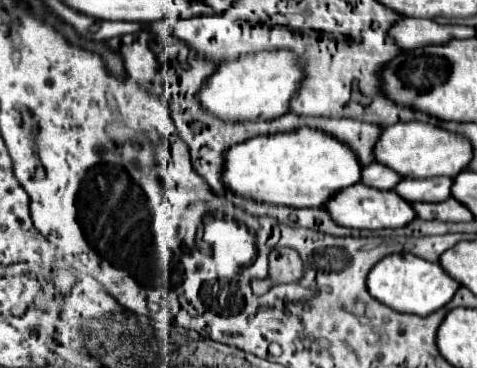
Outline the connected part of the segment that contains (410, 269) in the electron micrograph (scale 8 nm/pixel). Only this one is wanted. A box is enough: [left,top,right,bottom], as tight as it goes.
[368,254,458,316]

